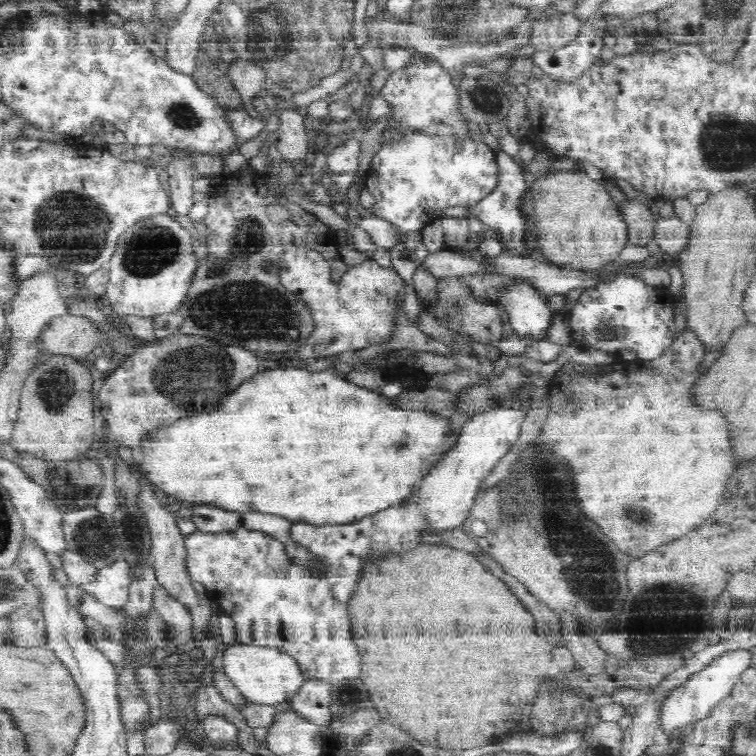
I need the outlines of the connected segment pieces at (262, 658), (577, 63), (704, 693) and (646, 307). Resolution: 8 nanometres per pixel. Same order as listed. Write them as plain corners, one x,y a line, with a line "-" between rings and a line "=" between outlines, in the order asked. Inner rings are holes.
235,643
224,650
224,672
236,685
245,701
262,705
290,702
305,681
298,664
276,648
=
582,24
580,33
572,42
560,47
538,51
533,62
546,74
558,80
578,78
600,56
604,42
591,25
=
738,648
724,652
718,659
712,660
702,671
691,675
672,690
664,702
661,716
661,728
666,735
674,736
690,720
708,716
708,714
735,688
735,682
750,667
754,658
753,649
=
616,275
600,286
585,288
576,304
571,308
569,327
575,345
588,346
616,354
631,349
642,360
654,360
664,354
670,346
676,325
673,323
672,304
664,302
654,285
646,285
640,278
-
603,323
617,327
617,334
607,341
596,332

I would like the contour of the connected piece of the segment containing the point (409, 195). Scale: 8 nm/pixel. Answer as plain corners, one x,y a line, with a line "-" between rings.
411,130
380,144
375,151
365,188
374,195
371,212
408,233
424,229
449,206
469,207
486,197
498,183
495,152
481,139
460,134
431,134

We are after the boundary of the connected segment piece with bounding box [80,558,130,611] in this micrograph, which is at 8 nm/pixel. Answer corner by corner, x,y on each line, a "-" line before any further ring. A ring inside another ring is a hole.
122,558
98,571
96,578
80,586
94,598
116,610
120,611
128,602
130,573

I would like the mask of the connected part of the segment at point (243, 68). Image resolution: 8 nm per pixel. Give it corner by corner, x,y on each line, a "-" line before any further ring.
238,57
226,68
229,78
244,102
258,96
262,90
268,87
266,70
249,60

